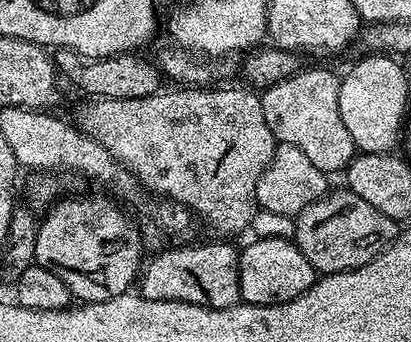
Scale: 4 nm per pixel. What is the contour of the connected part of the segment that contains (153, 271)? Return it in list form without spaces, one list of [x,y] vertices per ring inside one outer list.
[[[216,239],[213,245],[188,245],[185,249],[170,249],[143,266],[138,277],[140,296],[155,301],[185,301],[211,309],[225,309],[241,304],[238,271],[240,254],[237,246]]]

